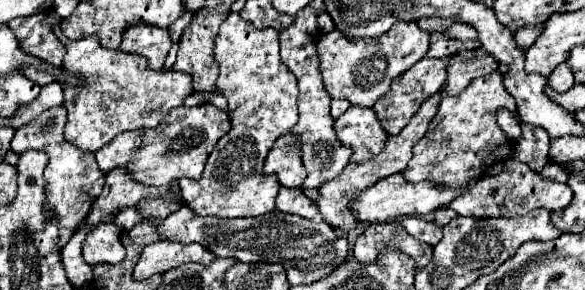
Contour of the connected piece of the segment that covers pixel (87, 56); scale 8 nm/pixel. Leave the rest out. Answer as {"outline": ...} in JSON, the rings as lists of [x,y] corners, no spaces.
{"outline":[[[60,23],[52,27],[54,35],[64,43],[64,69],[82,77],[84,85],[64,83],[64,107],[68,111],[68,123],[64,137],[82,151],[96,153],[108,141],[124,131],[140,127],[156,127],[156,123],[168,115],[170,109],[180,107],[192,93],[192,77],[180,71],[152,71],[146,67],[146,59],[114,49],[104,49],[96,39],[70,41],[64,37]]]}

